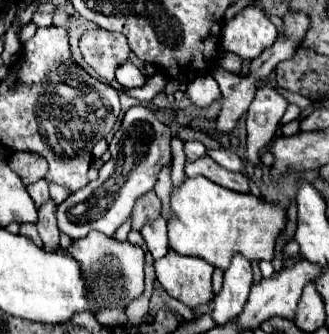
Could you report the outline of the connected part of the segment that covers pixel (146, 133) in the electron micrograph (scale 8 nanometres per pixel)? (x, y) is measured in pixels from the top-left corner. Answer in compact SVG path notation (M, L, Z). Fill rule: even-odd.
M132 106L124 114L120 128L114 132L114 138L108 146L112 158L100 168L100 178L80 188L58 206L58 228L72 240L84 238L92 230L114 236L118 226L122 226L130 216L136 198L152 190L162 166L170 164L170 140L170 126L158 122L152 110Z

